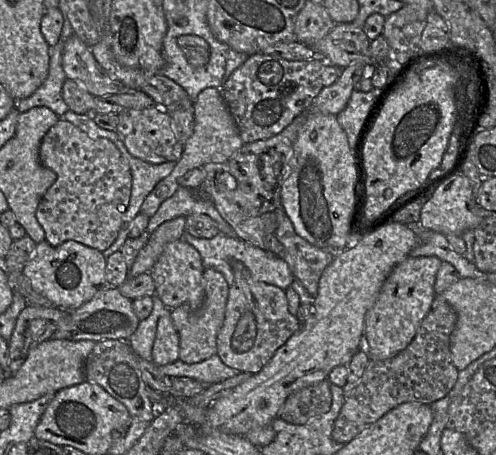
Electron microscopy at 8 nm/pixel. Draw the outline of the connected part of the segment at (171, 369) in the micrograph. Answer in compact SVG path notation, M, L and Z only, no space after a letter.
M218 354L194 364L187 364L180 359L163 366L163 374L169 377L189 377L207 386L232 378L240 373L237 369L227 366Z

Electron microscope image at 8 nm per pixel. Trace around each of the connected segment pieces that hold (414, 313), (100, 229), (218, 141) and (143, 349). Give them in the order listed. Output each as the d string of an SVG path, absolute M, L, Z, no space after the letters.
M407 256L394 266L365 316L364 346L370 360L392 358L413 340L436 296L434 284L441 262L436 256Z
M60 119L42 139L39 158L43 166L57 175L55 183L44 194L36 210L37 220L45 231L45 240L51 246L73 240L101 252L105 251L119 235L132 192L132 173L119 149L111 140L93 138L71 122Z
M205 88L194 101L194 131L193 134L184 143L184 150L181 159L173 171L162 179L155 188L145 198L141 212L152 217L161 204L174 195L180 187L179 179L188 171L194 168L203 168L209 163L228 162L231 156L237 152L243 145L238 126L222 96L220 88Z
M153 296L154 306L151 314L144 320L140 320L139 325L133 335L128 339L129 345L137 357L146 361L153 361L152 350L156 338L159 318L168 309L163 301L157 296Z

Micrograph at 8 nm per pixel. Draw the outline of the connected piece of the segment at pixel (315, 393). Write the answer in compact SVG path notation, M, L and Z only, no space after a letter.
M324 379L292 393L282 406L279 417L288 423L303 425L327 413L331 404L330 382Z

